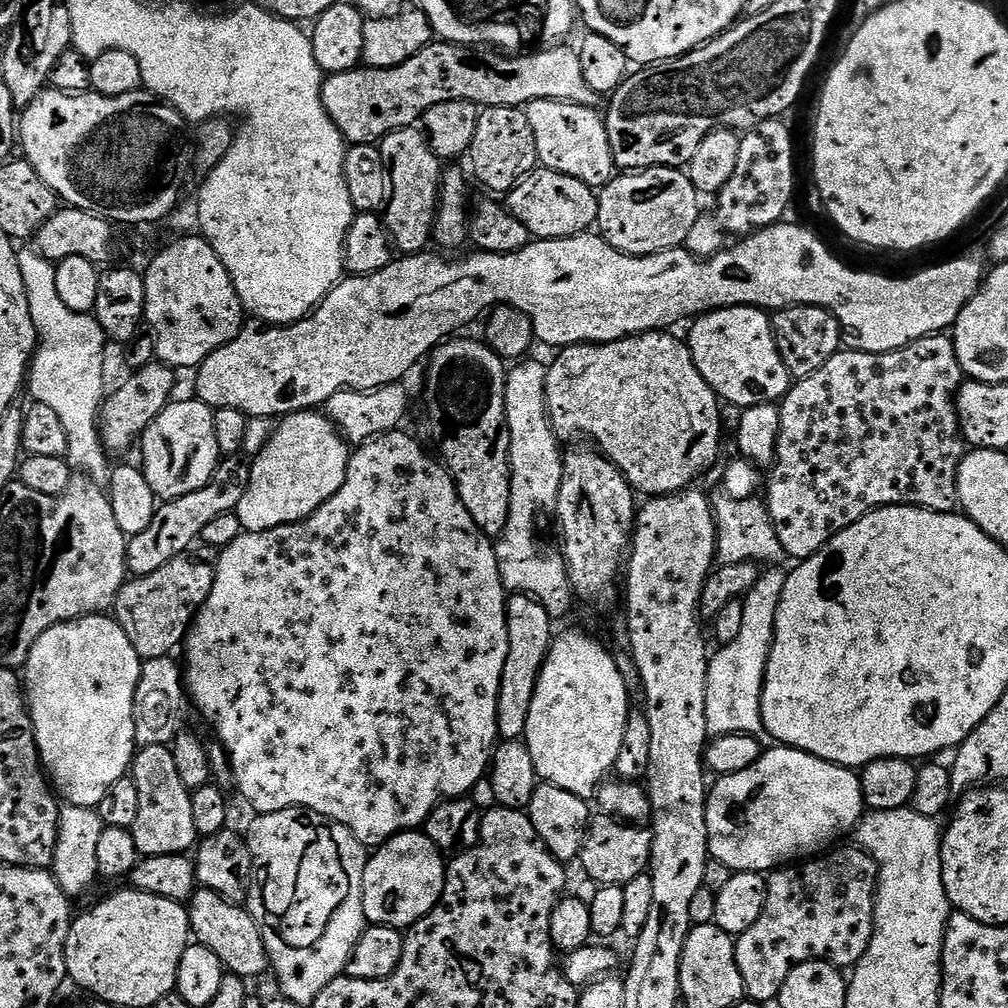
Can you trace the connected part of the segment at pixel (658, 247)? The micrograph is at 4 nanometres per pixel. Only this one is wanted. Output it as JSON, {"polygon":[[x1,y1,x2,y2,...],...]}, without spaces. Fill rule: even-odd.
{"polygon":[[645,168,613,175,611,182,599,189,598,197,596,224,599,235,604,237,606,243,627,256,653,256,671,248,681,247,687,234,702,216,701,193,697,192,690,182,687,171,678,168]]}

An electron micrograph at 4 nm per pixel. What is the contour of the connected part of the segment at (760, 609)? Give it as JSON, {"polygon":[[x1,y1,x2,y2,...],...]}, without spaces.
{"polygon":[[769,567,761,575,760,581,743,597,742,630,738,630,738,638,723,645,719,649,720,653,717,656,715,653,709,659,706,722,713,737,746,734,755,738,762,746,769,743,770,737,760,714,760,694,764,689,764,670,768,665,768,655,776,633,776,611,787,581,783,567]]}

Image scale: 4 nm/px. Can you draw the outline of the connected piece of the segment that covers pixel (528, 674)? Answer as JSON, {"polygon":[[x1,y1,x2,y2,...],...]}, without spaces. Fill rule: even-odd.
{"polygon":[[512,594,507,597,508,605,508,653,506,666,500,679,500,697,496,711,496,730,501,741,519,740,526,730,526,718,530,714,530,702,534,698,540,668,554,635,553,617,533,598]]}

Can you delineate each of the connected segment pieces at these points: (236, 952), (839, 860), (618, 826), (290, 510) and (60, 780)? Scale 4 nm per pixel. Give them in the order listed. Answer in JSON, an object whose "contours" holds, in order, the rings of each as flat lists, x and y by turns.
{"contours":[[[197,887,186,907,188,926,195,943,214,950,214,954,218,954,231,975,249,978,248,976,260,976,264,971,269,971,268,955,264,950,258,926,251,914,239,903,224,900,208,888]],[[851,847,829,851,823,858,805,859,795,866,781,867,767,877,766,906,758,922,754,922,754,926,750,926,750,930,741,936,735,937,738,974,742,974,747,999,755,1000,760,1006,771,1000,773,1003,780,995,782,982,786,982,786,974,802,962,824,960,838,969,848,970,862,958,872,937,878,873,872,857,863,848]],[[596,814,588,821,584,830,584,837,580,846,578,864,584,867,583,875,593,880,597,886,625,885,649,871,652,863,652,834,647,827,633,826,628,822,621,822,609,815]],[[316,410,293,412,277,424,280,425,277,426,276,433,265,442,264,449,256,456,256,461,251,461,248,488,242,494,242,502,238,502,236,507,235,514,240,519,244,532,265,532,271,528,305,520,315,514,334,494,338,494,346,478,350,448,327,415]],[[97,614,94,616,79,616,77,620,68,620,65,624,55,624,34,646,28,655,28,661,22,669,22,687,26,693,28,714,32,717,32,732,36,736,36,749,40,755,40,763,54,789,55,795,64,804,73,804,83,808,99,809,102,798,123,776,129,775,132,767,132,758,138,751,138,745,134,738,134,694,138,690,138,678,140,677,140,665,142,661,138,650,130,646,130,638,126,638,126,630,111,615]]]}

